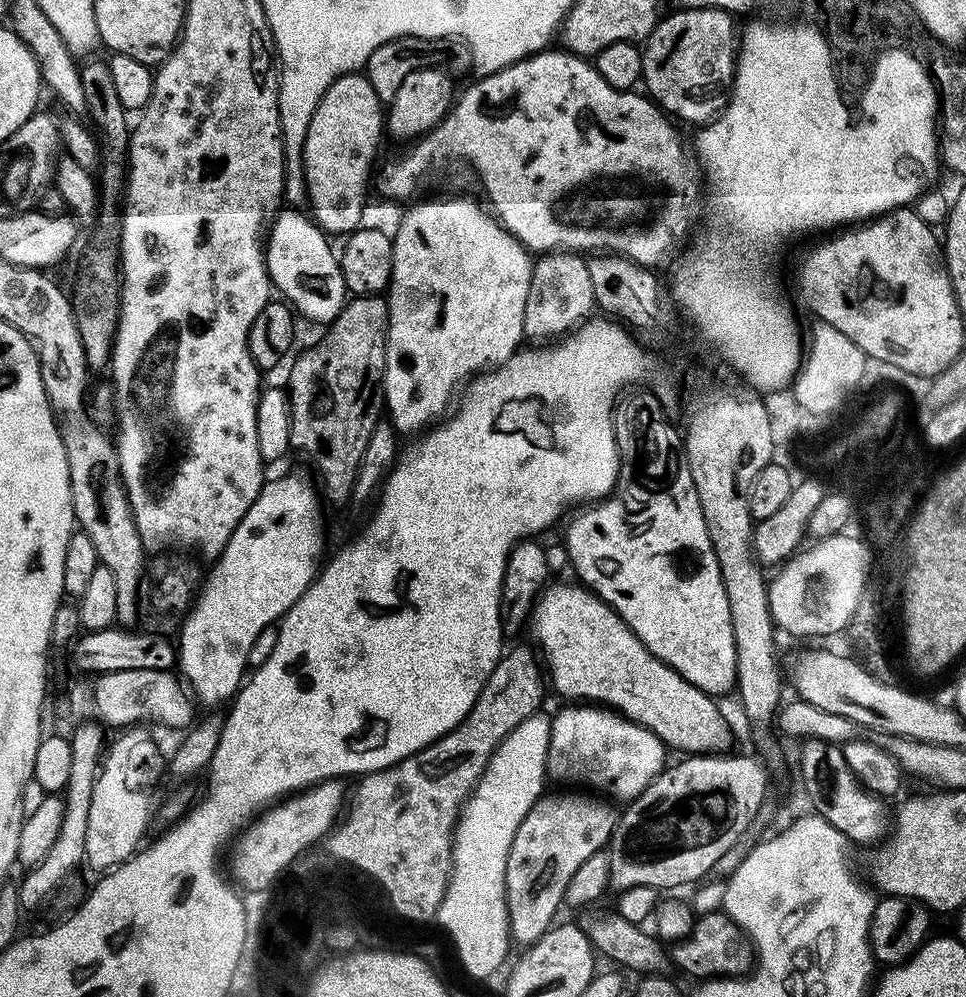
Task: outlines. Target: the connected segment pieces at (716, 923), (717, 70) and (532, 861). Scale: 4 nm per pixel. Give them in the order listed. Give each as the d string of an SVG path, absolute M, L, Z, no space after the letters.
M723 911L699 915L687 937L673 941L668 948L673 965L696 980L723 978L747 973L754 962L754 950L747 936Z
M672 10L648 36L642 48L642 84L643 87L648 87L647 95L669 117L677 116L680 120L689 120L695 126L700 126L723 109L726 103L725 93L731 89L734 75L734 32L732 36L730 29L720 28L724 20L725 13L718 10Z
M580 790L560 791L564 792L541 796L526 818L522 818L522 826L518 826L506 858L504 900L508 904L508 930L511 939L521 946L535 943L553 926L574 870L586 858L601 851L611 841L616 828L618 812L608 805L611 803L607 799Z

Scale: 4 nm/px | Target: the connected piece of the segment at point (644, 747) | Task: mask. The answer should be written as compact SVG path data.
M604 706L568 707L572 708L564 708L551 717L547 770L551 779L553 776L564 783L561 785L583 786L605 797L617 796L623 802L631 802L664 771L666 745L650 729Z

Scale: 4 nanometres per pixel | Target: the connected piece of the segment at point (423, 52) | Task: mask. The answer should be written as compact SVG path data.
M404 36L400 40L391 40L378 46L378 50L370 54L366 75L378 98L383 102L391 102L394 94L398 94L398 86L402 86L402 82L406 82L410 74L423 68L442 69L447 76L459 78L473 71L472 51L455 38L427 40L417 36Z

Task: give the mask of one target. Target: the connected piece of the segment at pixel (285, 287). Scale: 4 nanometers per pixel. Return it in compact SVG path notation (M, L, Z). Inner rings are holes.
M298 210L284 211L275 217L277 220L273 224L271 221L270 231L266 236L268 277L271 278L275 291L300 316L302 314L316 324L327 326L335 320L346 303L343 270L337 253L332 253L327 242L329 239L307 215L302 216L304 214Z

